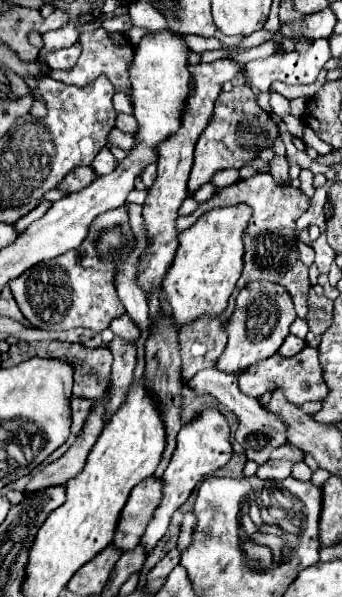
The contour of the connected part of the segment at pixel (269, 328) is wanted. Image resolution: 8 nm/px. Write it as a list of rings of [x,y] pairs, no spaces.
[[[267,282],[247,284],[239,292],[235,312],[227,322],[229,342],[223,354],[217,358],[217,370],[223,370],[227,374],[241,374],[257,366],[261,360],[267,360],[281,348],[283,340],[289,336],[289,326],[295,318],[297,314],[291,296],[283,286]]]

